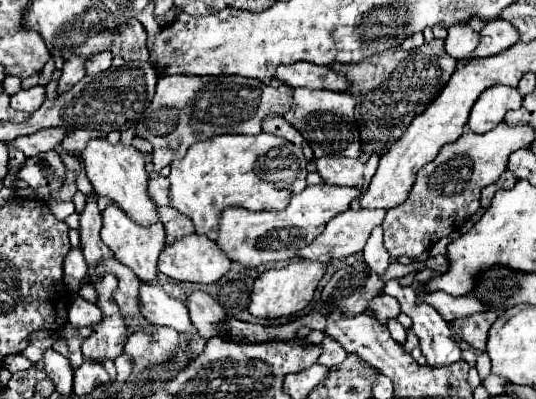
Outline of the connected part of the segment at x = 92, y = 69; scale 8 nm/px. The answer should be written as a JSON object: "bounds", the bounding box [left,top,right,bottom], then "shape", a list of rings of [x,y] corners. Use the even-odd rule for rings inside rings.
{"bounds":[85,51,113,77],"shape":[[[105,51],[105,53],[91,55],[91,57],[87,57],[87,59],[89,59],[89,61],[85,63],[85,73],[91,77],[91,75],[97,75],[97,73],[107,71],[107,69],[111,67],[111,59],[113,59],[113,55],[111,55],[109,51]]]}

